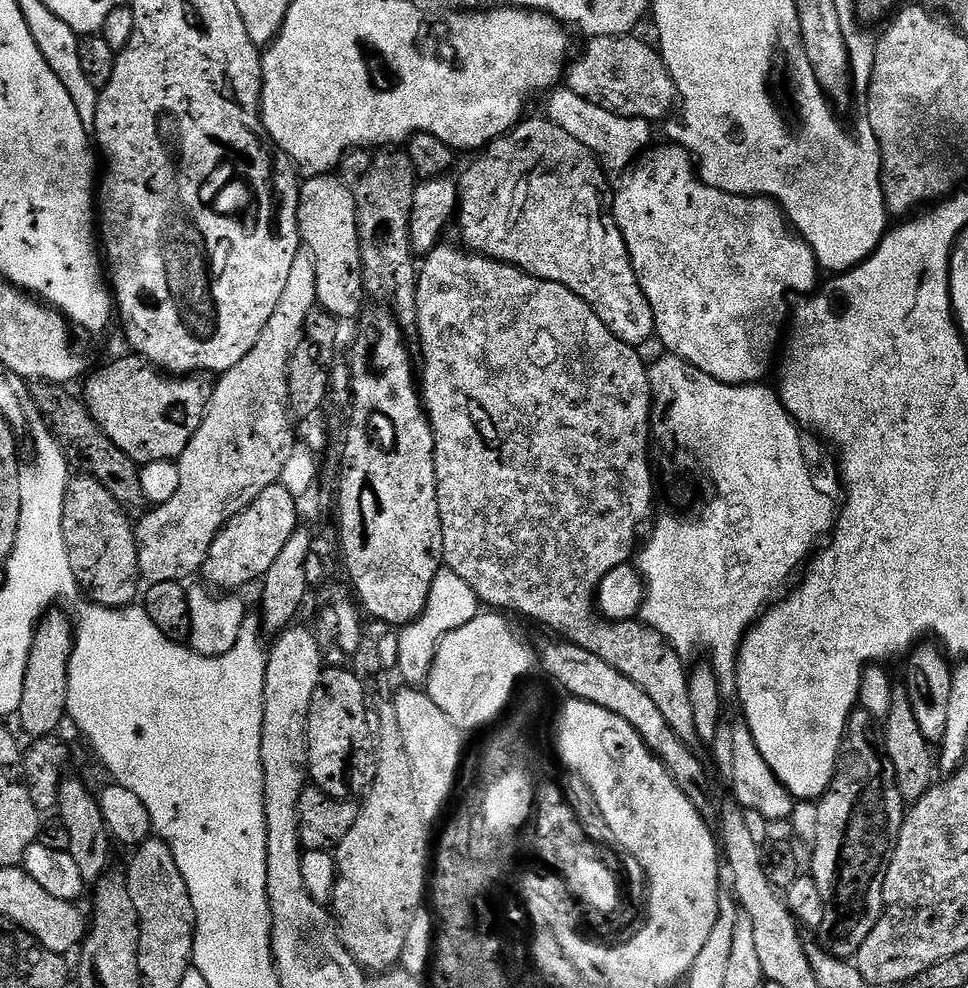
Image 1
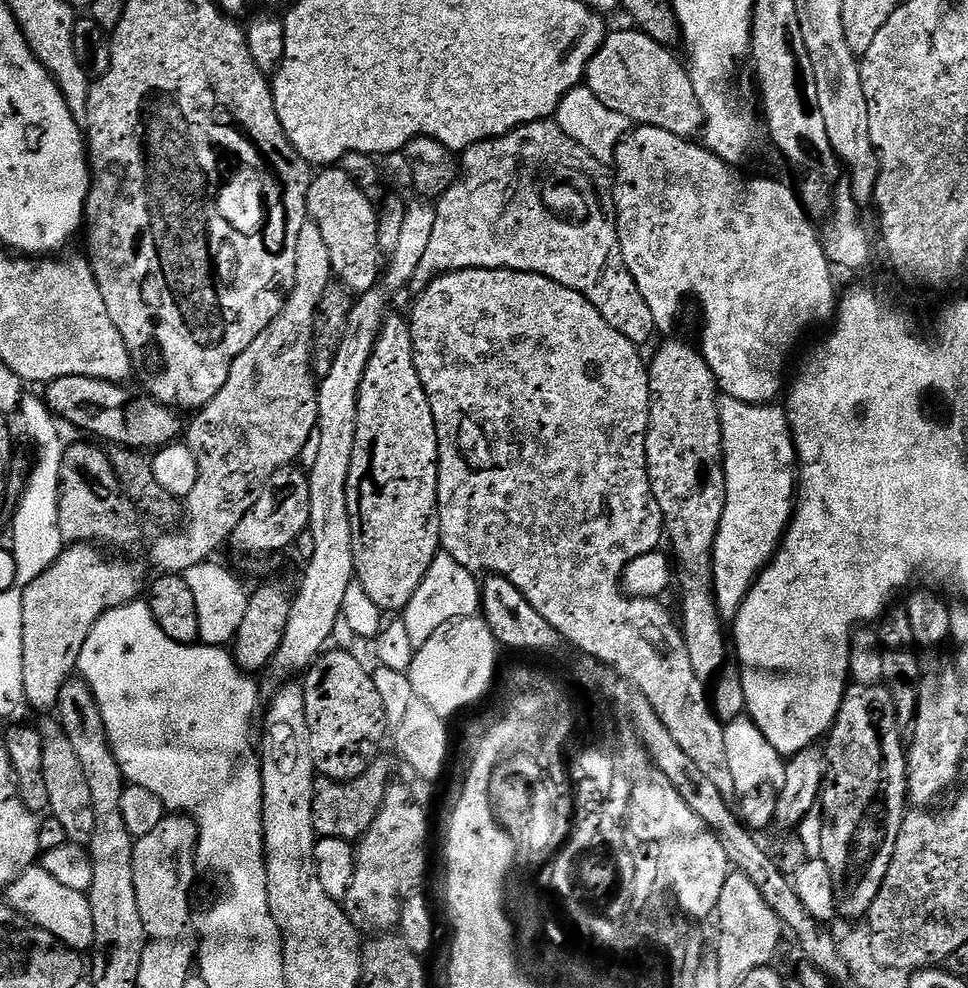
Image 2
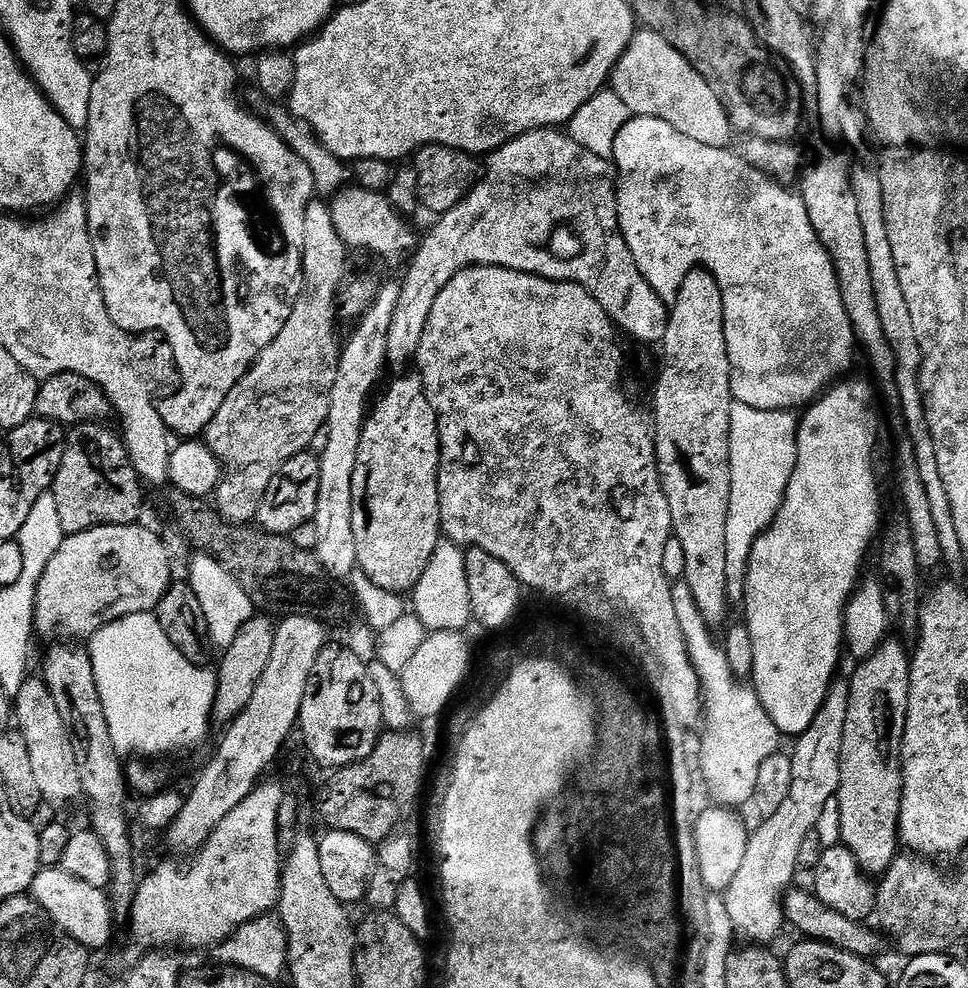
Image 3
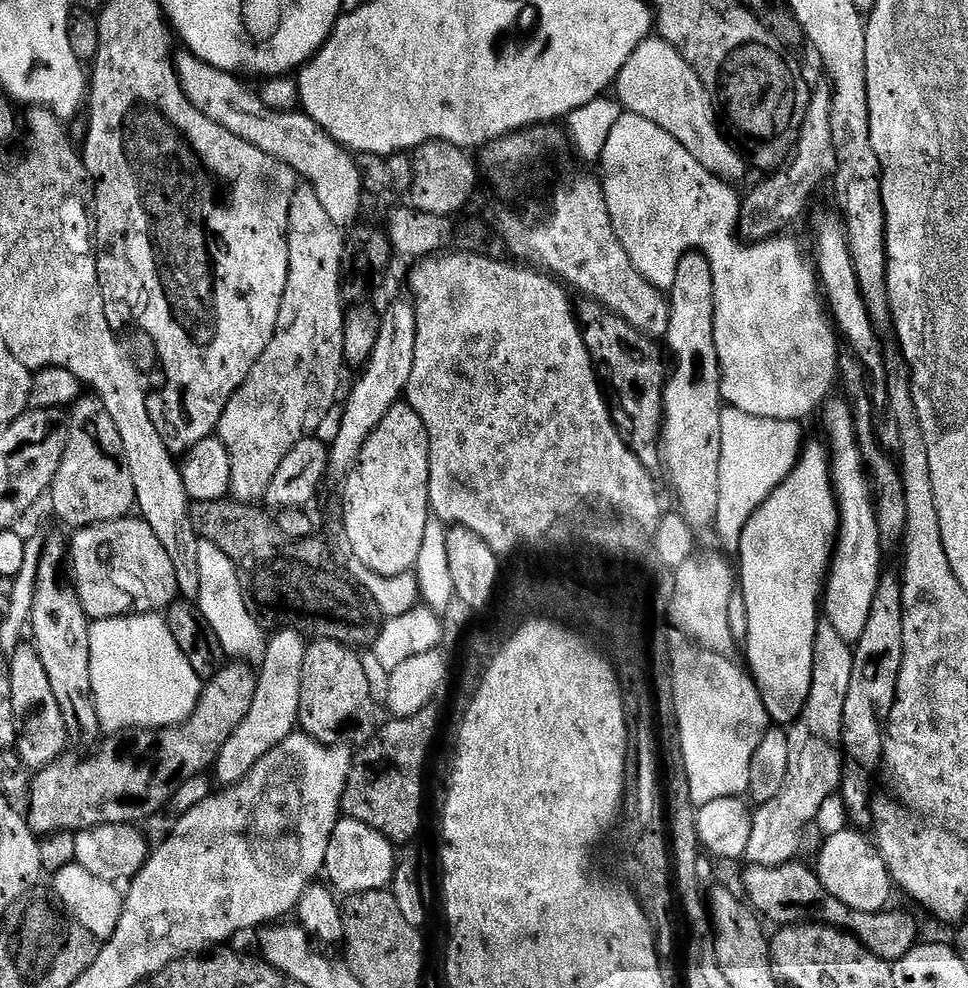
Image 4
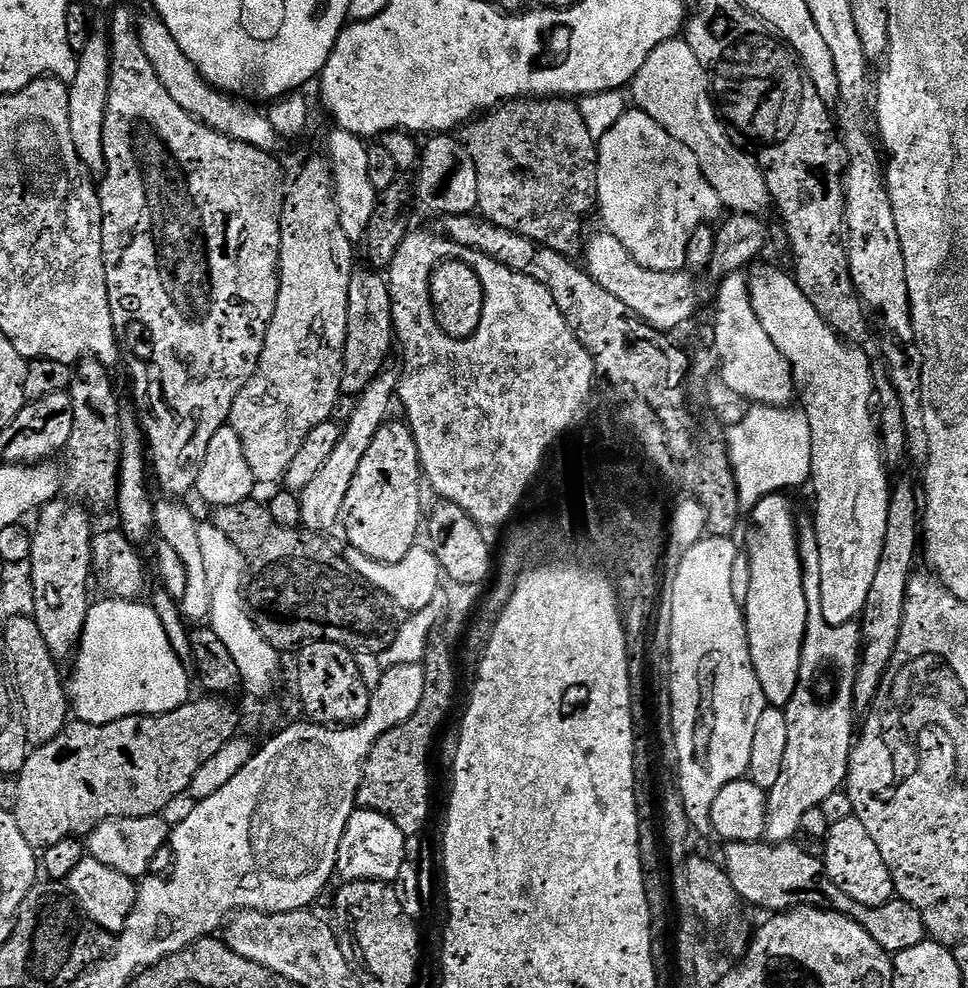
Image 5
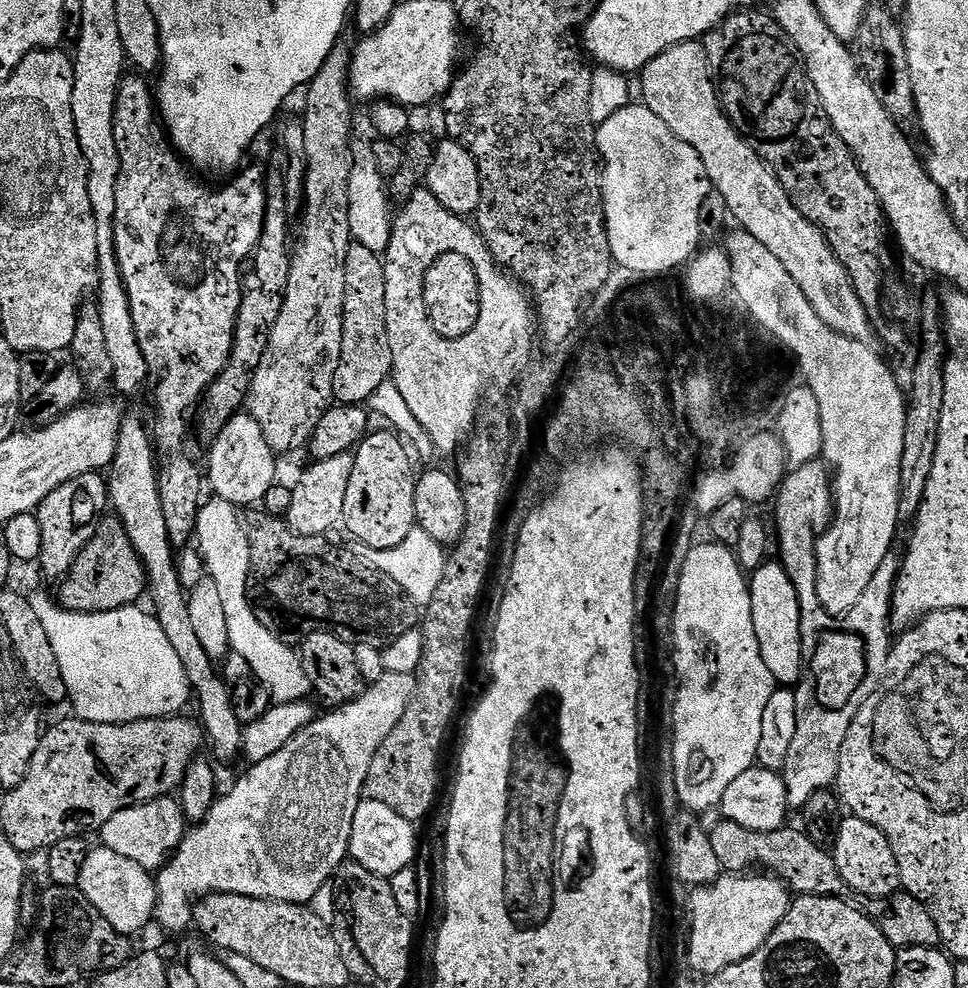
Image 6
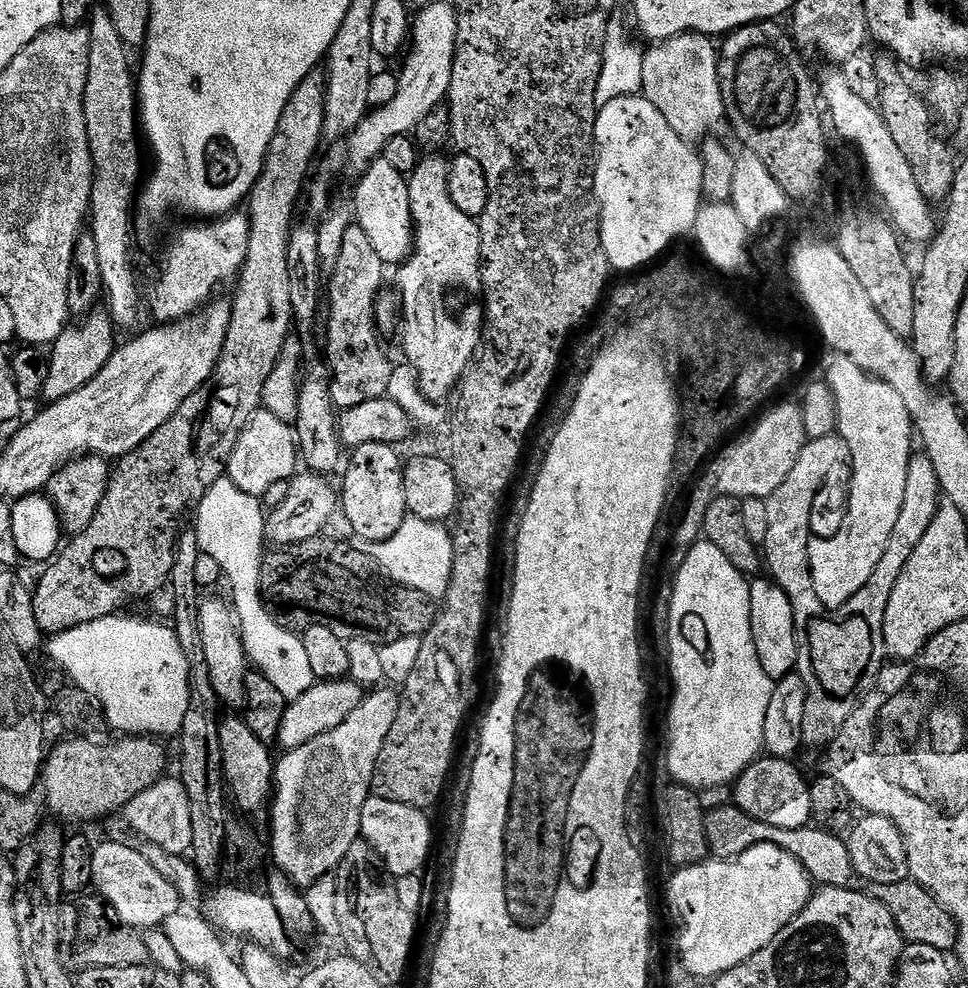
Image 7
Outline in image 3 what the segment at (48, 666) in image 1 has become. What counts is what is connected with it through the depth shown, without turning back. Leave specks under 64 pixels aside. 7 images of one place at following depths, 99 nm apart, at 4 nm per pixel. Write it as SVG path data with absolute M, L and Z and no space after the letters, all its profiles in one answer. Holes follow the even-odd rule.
M140 522L103 524L97 528L65 535L54 558L46 562L46 570L42 570L42 578L36 587L32 623L37 637L40 635L47 642L56 642L61 638L68 642L84 642L115 620L143 612L155 613L158 602L162 602L162 594L166 594L166 590L174 582L174 560L168 555L163 539L159 535L156 537L150 529L143 528L142 525Z

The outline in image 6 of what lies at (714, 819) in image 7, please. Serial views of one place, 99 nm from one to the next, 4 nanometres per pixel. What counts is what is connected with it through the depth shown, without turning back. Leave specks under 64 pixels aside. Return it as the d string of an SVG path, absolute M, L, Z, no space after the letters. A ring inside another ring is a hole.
M721 818L708 837L725 873L744 874L749 870L767 870L777 880L784 881L793 893L802 896L836 896L846 901L853 899L850 886L846 886L846 882L842 882L842 874L838 874L831 851L825 845L814 843L799 827L785 826L762 833Z

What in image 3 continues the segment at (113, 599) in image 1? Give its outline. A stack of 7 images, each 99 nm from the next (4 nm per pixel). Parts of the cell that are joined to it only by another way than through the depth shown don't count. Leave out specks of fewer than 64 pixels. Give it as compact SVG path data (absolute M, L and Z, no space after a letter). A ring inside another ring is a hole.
M103 423L77 424L67 429L62 462L50 489L66 534L103 524L134 524L141 519L140 511L144 508L144 496L140 493L142 481L128 461L123 439L104 427L108 426Z

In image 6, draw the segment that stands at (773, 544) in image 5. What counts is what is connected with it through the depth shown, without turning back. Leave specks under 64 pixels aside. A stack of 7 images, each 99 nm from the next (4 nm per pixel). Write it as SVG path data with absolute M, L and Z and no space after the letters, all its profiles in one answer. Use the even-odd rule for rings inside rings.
M765 562L751 573L752 613L754 634L758 634L758 650L762 650L762 662L780 686L792 686L799 681L802 666L800 645L800 607L798 594L794 594L794 582L779 562Z

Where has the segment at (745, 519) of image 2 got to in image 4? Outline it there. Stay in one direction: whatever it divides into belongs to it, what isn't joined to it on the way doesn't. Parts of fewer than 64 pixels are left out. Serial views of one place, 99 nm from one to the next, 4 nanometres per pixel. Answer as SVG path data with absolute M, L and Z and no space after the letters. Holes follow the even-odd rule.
M728 406L720 413L722 422L722 454L720 455L720 469L718 470L718 514L714 525L715 535L720 535L724 543L723 551L732 554L739 553L742 542L742 530L746 530L746 522L770 498L770 494L785 478L794 470L797 460L800 458L802 445L806 435L799 423L794 420L775 420L774 418L758 418L754 414L746 414L742 410Z

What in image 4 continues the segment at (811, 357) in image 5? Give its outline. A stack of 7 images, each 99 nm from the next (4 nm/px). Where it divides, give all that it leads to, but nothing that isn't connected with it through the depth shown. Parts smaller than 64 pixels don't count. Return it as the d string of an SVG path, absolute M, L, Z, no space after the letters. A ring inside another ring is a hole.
M832 398L823 405L822 416L824 412L824 432L828 435L826 439L826 447L830 453L830 471L832 474L832 488L836 491L836 505L840 508L840 530L838 539L836 541L835 549L832 553L832 562L828 565L828 579L822 588L822 616L823 619L829 624L834 631L846 641L846 643L855 645L858 638L862 638L862 630L866 630L866 621L870 618L870 605L874 602L874 594L878 590L878 582L882 575L880 569L880 554L882 554L882 547L879 542L878 524L875 521L875 506L872 504L872 487L865 473L864 462L862 454L859 452L859 446L856 444L855 438L855 422L852 420L852 411L848 408L848 403L843 398Z

